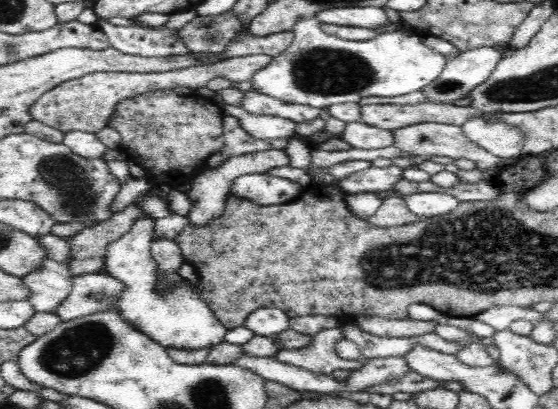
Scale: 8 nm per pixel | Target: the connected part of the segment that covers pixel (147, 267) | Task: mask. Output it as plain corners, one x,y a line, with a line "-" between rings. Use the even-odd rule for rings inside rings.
151,216
140,217
128,234
107,246
103,270
124,285
116,301
116,310
123,320
164,348
200,350
222,344
227,328
185,278
166,292
157,292
159,270
151,253
155,222

